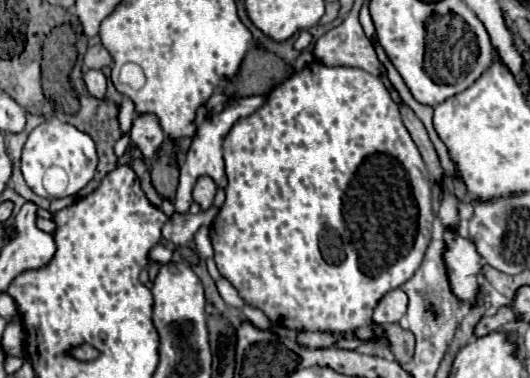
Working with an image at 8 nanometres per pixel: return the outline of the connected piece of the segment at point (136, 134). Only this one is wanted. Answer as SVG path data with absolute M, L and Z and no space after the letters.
M138 114L134 118L130 138L132 138L132 144L146 158L152 158L152 156L156 156L160 144L164 142L164 132L162 132L162 126L154 114Z

